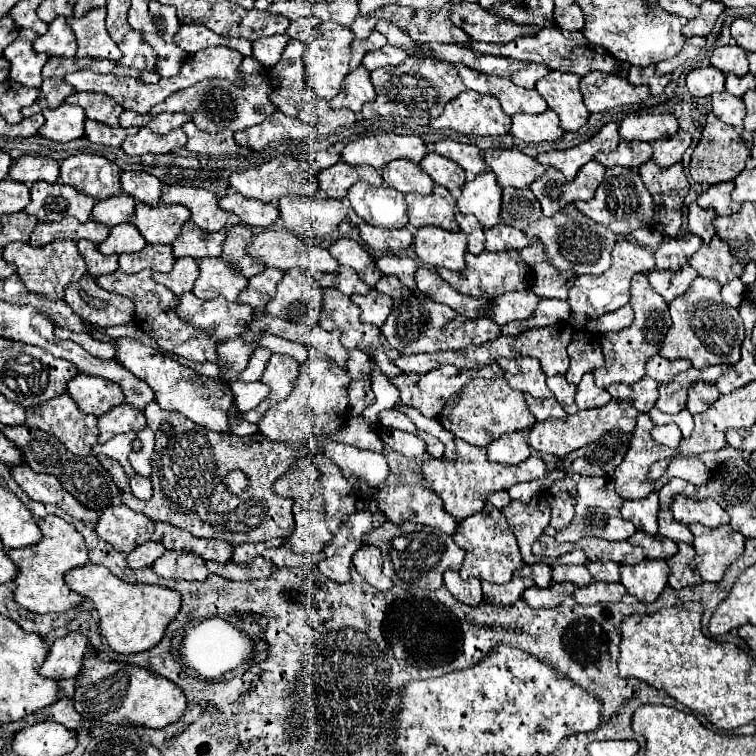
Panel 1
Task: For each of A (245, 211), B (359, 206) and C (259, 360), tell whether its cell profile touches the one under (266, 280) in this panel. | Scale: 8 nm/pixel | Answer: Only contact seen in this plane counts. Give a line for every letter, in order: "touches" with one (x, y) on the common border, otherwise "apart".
A: apart
B: apart
C: apart

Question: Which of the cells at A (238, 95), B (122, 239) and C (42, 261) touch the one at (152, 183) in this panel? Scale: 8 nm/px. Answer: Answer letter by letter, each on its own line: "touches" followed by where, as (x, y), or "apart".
A: apart
B: apart
C: apart

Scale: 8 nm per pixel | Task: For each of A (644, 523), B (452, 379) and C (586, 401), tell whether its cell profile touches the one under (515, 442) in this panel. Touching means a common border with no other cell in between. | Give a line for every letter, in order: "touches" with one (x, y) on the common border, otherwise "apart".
A: apart
B: apart
C: apart

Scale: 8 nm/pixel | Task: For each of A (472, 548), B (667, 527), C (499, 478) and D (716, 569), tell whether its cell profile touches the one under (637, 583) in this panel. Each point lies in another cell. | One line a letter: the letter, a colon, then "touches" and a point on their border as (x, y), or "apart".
A: apart
B: apart
C: apart
D: apart

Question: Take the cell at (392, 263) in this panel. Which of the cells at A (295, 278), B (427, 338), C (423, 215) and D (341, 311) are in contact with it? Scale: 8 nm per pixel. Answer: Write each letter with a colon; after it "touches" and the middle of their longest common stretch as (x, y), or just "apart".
A: apart
B: touches (400, 281)
C: apart
D: apart

